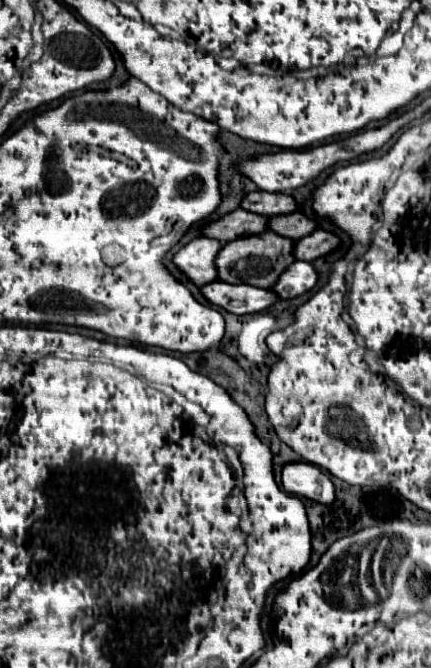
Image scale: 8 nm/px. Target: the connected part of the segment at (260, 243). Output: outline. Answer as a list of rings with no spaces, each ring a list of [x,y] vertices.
[[[264,231],[258,235],[240,237],[236,241],[230,241],[224,245],[224,249],[220,251],[220,255],[216,259],[218,279],[226,281],[226,283],[234,283],[234,285],[248,283],[248,285],[258,285],[258,287],[270,289],[272,285],[276,285],[276,281],[280,279],[284,269],[288,269],[288,265],[292,265],[296,261],[292,249],[294,249],[294,241],[290,237],[280,237],[278,233],[272,233],[272,231]]]

